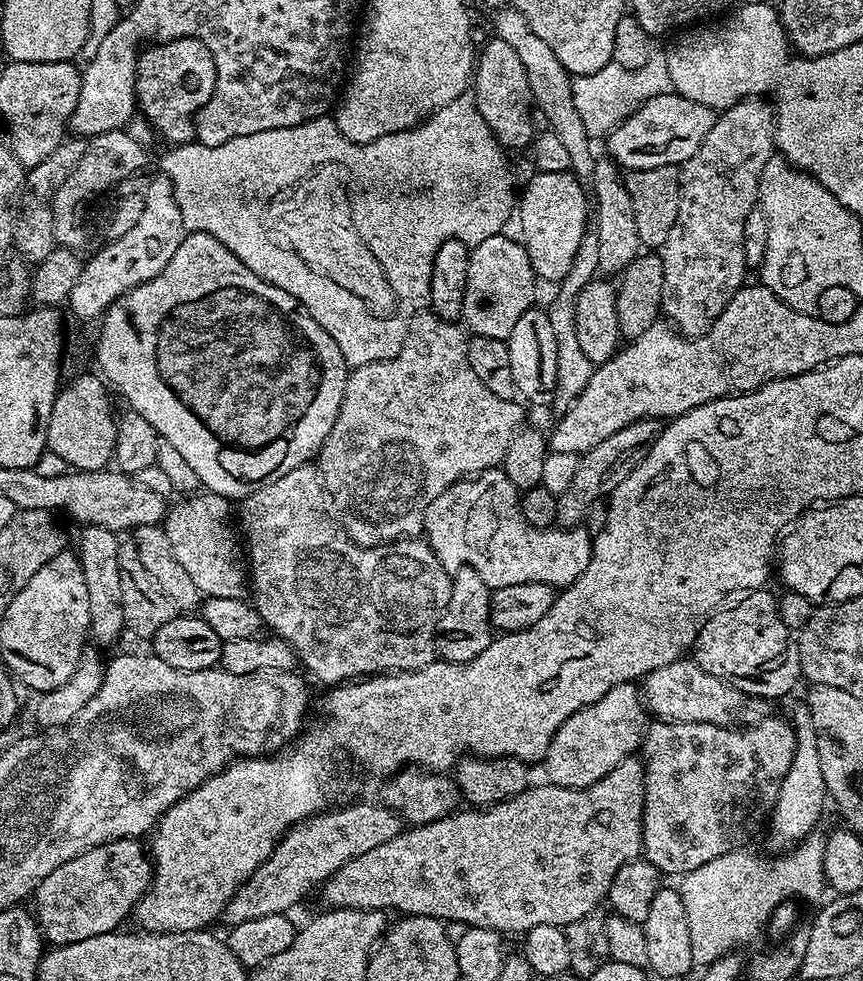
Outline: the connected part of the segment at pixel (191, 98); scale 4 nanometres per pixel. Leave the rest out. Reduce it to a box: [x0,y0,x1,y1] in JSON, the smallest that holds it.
[136,38,216,145]

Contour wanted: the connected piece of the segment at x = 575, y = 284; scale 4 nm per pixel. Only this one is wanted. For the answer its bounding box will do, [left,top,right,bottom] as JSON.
[546,230,599,414]

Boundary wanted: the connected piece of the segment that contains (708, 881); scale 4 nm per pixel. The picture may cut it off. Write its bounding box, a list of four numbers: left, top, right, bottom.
[678,834,826,965]

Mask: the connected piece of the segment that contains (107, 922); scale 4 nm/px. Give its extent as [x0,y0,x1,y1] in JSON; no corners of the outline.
[34,838,154,946]

